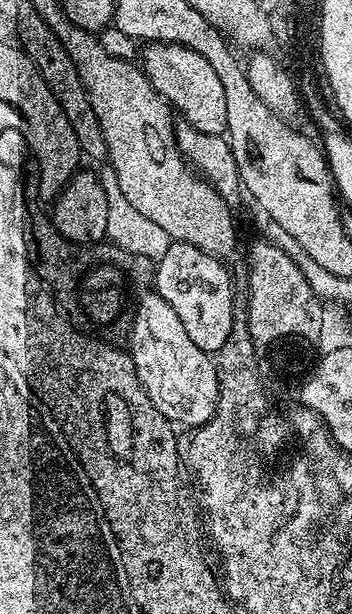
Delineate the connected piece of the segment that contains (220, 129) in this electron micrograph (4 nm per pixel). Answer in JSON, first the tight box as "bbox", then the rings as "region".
{"bbox":[143,42,227,135],"region":[[[149,42],[143,48],[143,71],[155,90],[179,113],[184,123],[203,130],[203,134],[222,135],[227,126],[227,97],[223,95],[223,82],[211,70],[211,62],[203,54],[195,54],[182,44]]]}

